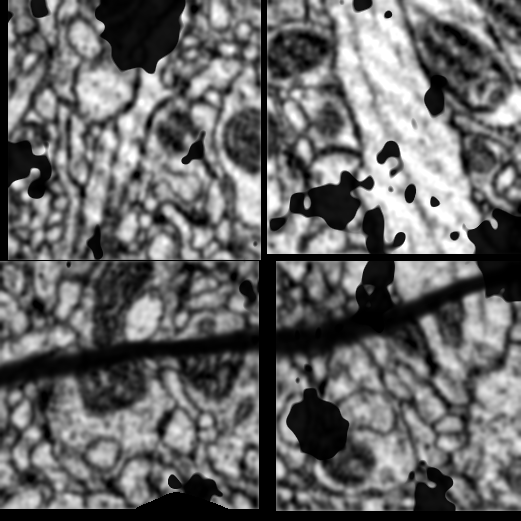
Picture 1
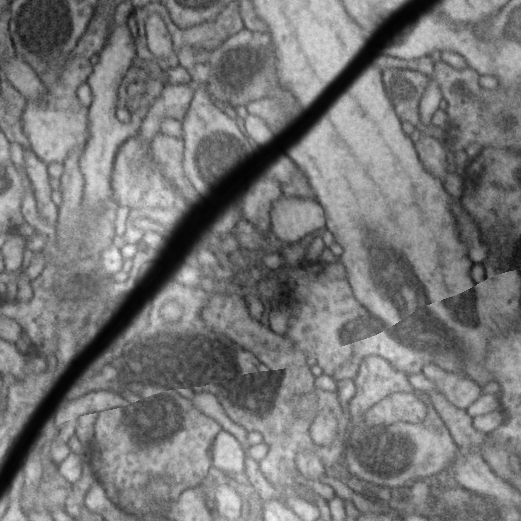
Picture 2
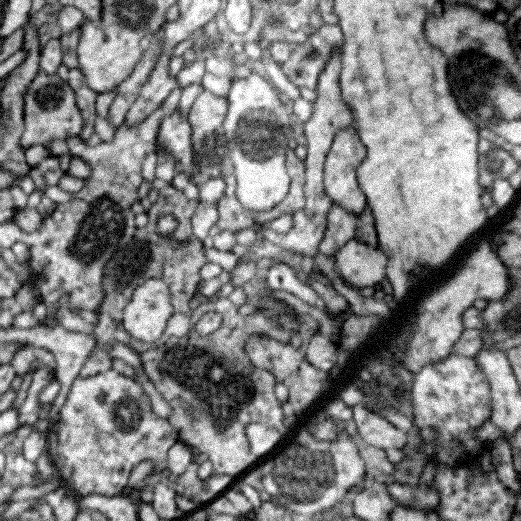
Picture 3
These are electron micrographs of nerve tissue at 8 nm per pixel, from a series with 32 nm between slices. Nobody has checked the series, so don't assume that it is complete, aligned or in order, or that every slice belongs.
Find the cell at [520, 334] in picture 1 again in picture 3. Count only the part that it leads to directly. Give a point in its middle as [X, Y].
[471, 342]

